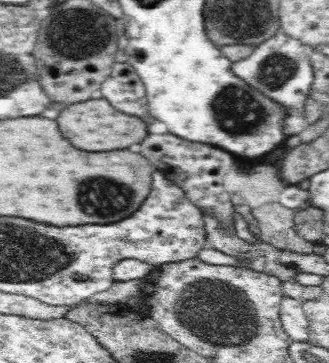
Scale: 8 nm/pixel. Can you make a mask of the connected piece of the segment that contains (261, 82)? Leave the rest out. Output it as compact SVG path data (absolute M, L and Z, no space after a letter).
M280 30L273 37L256 45L255 51L249 57L230 63L230 68L236 76L294 109L289 117L287 133L299 133L308 126L307 120L303 117L303 104L311 90L312 71L308 55L312 51L311 46Z

